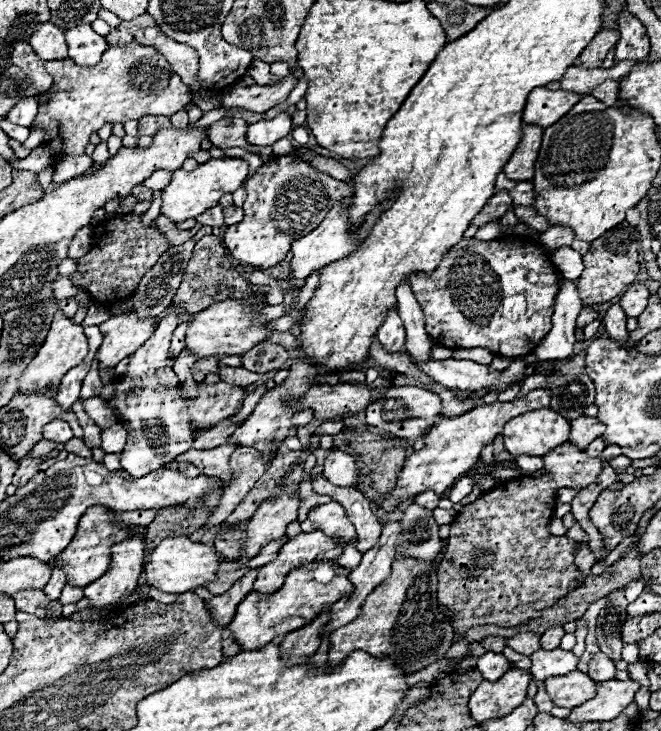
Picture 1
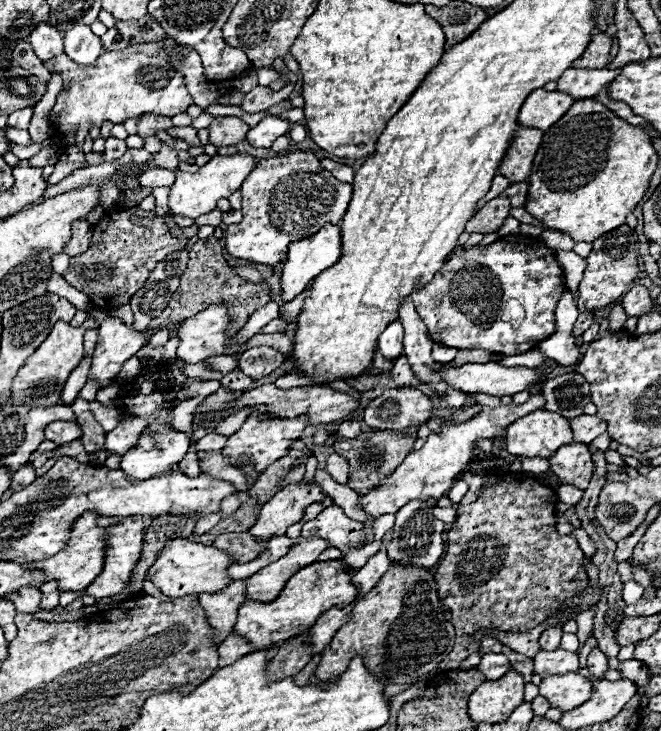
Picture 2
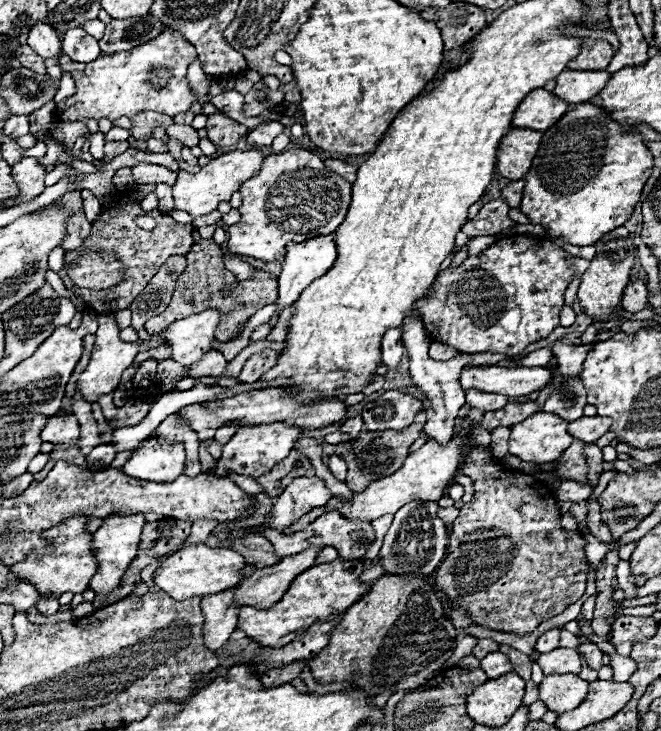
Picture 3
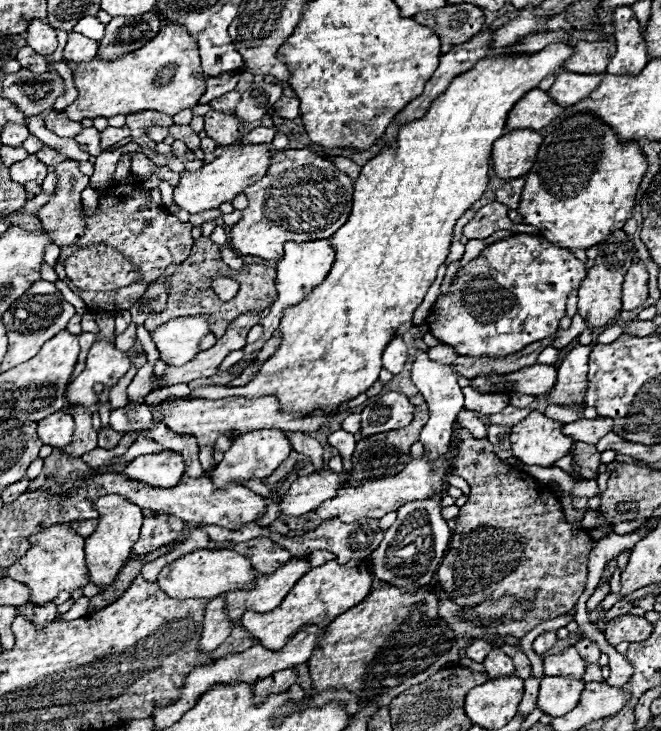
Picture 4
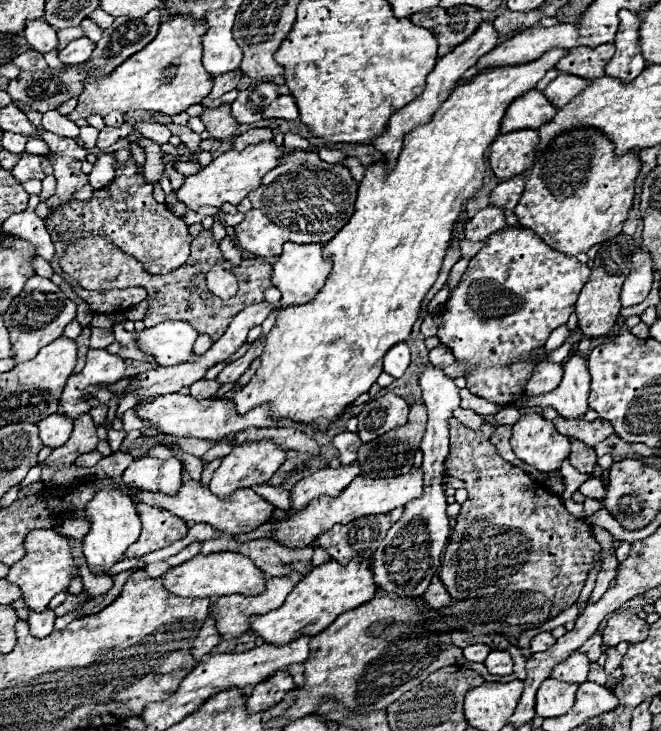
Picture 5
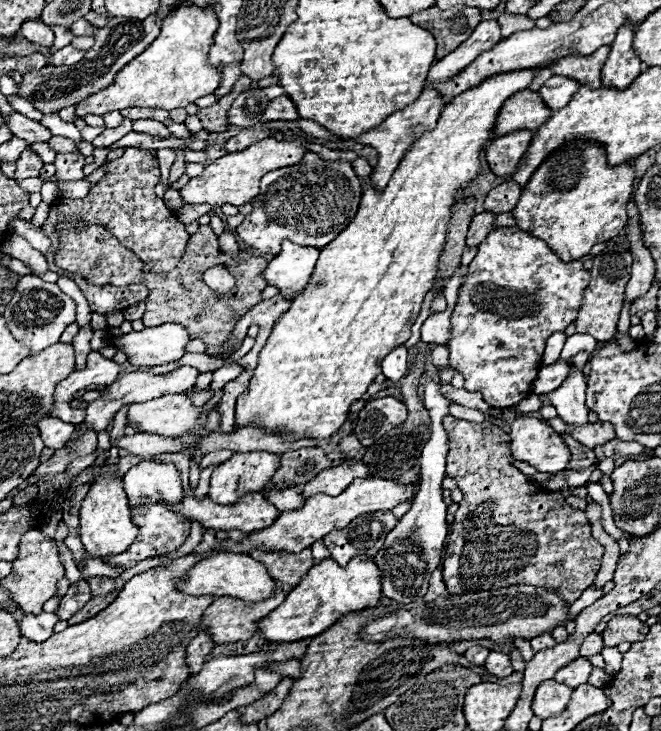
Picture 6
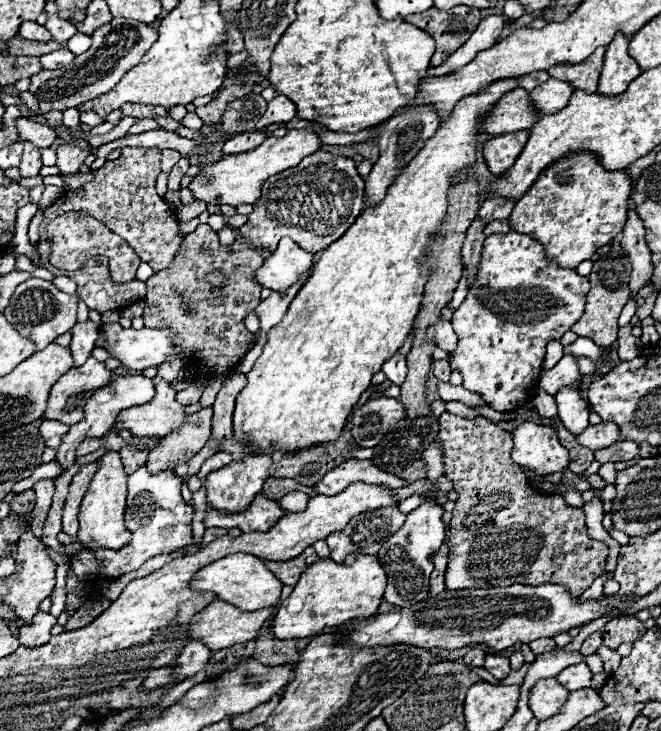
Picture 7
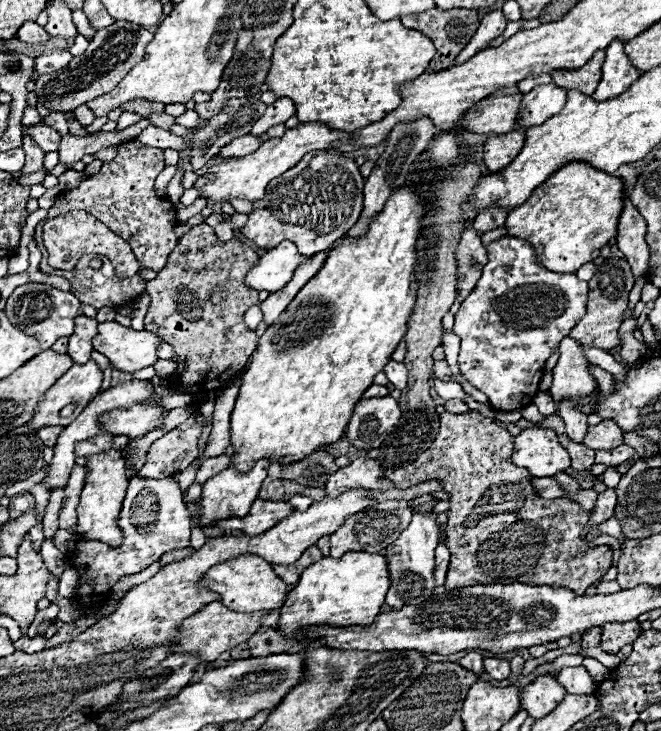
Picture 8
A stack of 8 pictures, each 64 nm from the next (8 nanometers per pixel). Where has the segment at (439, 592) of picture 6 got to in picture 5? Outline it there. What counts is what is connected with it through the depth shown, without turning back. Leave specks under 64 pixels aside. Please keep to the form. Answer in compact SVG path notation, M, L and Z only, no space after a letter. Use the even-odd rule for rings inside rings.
M438 576L432 578L432 584L430 584L428 590L424 592L424 598L426 598L432 606L450 606L450 604L452 604L452 598L446 594L446 588L442 586L442 582L440 582Z

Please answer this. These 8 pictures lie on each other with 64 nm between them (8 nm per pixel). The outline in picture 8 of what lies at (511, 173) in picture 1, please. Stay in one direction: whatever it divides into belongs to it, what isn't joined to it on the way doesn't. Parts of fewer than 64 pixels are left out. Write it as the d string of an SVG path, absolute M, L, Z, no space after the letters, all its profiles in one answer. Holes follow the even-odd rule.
M522 132L490 136L484 142L484 164L488 166L488 170L500 172L502 168L506 168L516 158L516 154L520 154L524 140L526 136Z

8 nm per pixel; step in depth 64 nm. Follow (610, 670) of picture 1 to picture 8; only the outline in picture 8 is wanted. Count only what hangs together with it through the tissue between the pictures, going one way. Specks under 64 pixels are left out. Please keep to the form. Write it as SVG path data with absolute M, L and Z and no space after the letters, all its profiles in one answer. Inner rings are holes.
M592 628L590 632L586 632L582 636L582 646L584 648L594 648L600 644L600 634L602 634L602 628Z

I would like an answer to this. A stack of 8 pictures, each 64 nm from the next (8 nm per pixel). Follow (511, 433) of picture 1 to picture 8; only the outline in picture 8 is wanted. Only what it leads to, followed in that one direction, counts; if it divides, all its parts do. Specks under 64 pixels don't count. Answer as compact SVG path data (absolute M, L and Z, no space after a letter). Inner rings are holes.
M528 426L514 436L512 462L528 468L536 478L548 478L570 468L570 456L566 448L560 446L556 432L536 426Z

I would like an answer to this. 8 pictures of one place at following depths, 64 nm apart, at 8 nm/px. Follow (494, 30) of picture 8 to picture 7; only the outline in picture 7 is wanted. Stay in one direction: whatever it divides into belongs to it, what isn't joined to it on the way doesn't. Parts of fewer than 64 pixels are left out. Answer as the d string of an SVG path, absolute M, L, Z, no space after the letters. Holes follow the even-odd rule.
M504 16L482 18L476 32L468 38L468 42L464 42L464 46L460 46L460 50L456 50L456 54L452 54L440 66L430 68L428 74L430 76L446 76L452 70L458 70L458 68L466 66L472 58L476 58L478 52L488 50L488 48L492 48L496 44L502 28L504 28Z

